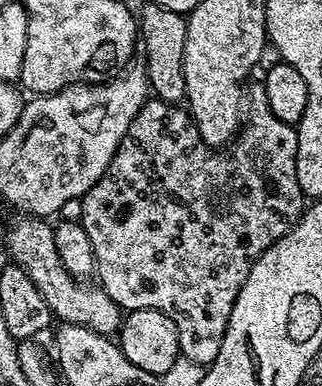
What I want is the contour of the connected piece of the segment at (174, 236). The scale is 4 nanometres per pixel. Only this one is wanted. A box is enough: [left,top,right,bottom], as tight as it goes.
[78,82,306,366]

